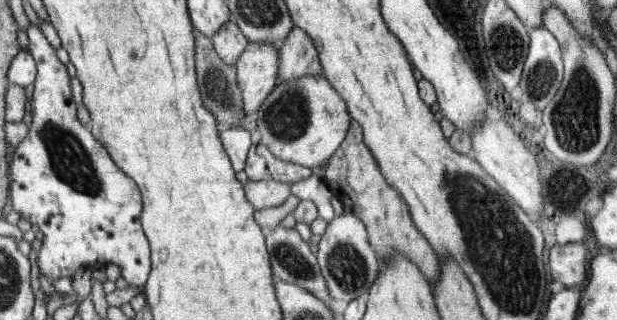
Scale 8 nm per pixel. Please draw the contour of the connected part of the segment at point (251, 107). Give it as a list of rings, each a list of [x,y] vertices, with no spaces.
[[[248,40],[247,49],[234,67],[238,71],[238,84],[242,88],[243,111],[246,115],[258,111],[275,88],[280,68],[279,52],[274,49],[272,43],[252,43]]]

